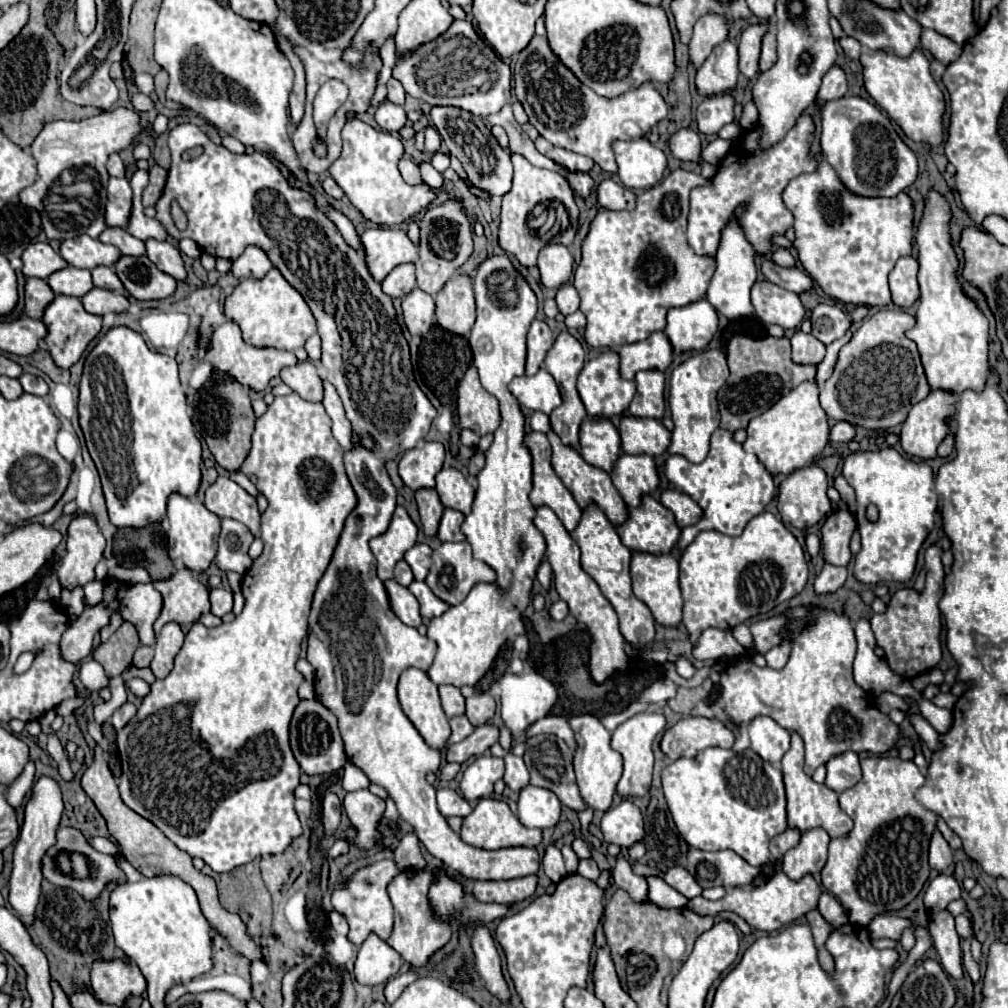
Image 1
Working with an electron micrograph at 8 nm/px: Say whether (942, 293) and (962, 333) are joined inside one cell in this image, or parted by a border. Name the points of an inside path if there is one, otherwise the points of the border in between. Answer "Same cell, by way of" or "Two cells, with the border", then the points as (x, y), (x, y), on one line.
Same cell, by way of (954, 314)

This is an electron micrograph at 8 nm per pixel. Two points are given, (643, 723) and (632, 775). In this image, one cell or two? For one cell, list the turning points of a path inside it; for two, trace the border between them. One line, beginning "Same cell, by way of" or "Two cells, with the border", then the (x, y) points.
Same cell, by way of (635, 749)

